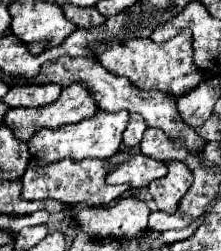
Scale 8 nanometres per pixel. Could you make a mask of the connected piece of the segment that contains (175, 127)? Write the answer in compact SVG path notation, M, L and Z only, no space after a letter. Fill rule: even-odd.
M56 58L56 62L44 62L44 66L40 68L40 78L36 78L34 84L70 86L74 82L86 84L88 90L92 90L92 96L96 98L96 106L100 106L100 110L106 110L106 112L120 112L120 110L138 112L146 120L148 126L164 130L172 140L186 142L186 146L192 152L200 154L200 150L204 148L204 140L188 124L182 122L174 100L170 100L166 94L146 92L146 90L132 86L132 82L128 82L128 78L120 78L120 76L108 72L100 62L92 62L92 58Z

